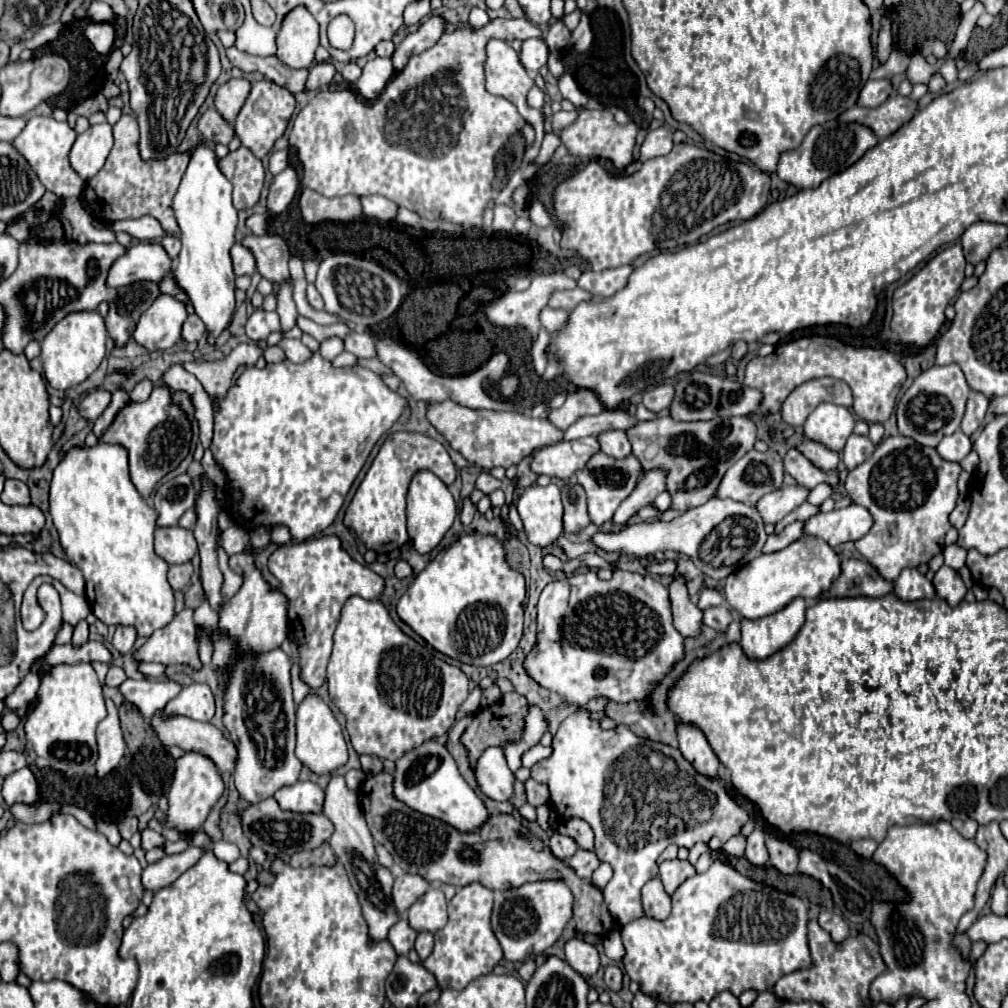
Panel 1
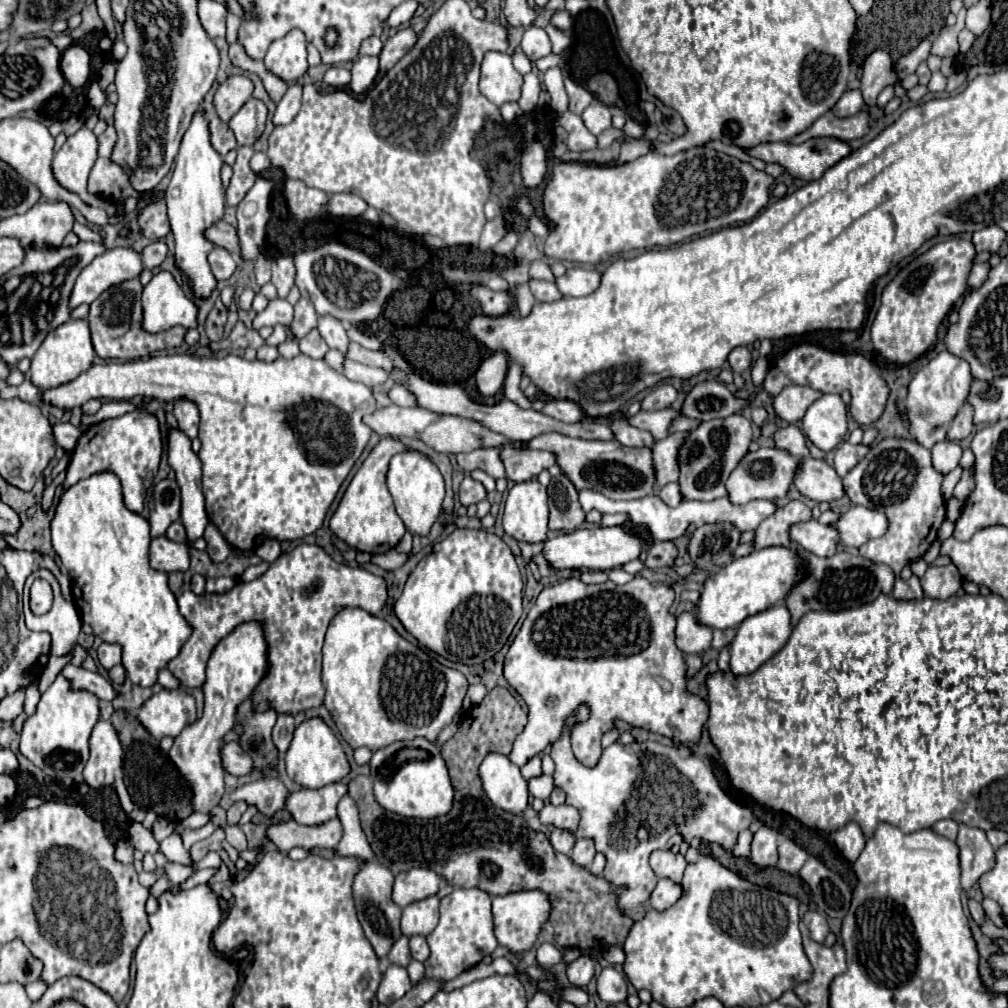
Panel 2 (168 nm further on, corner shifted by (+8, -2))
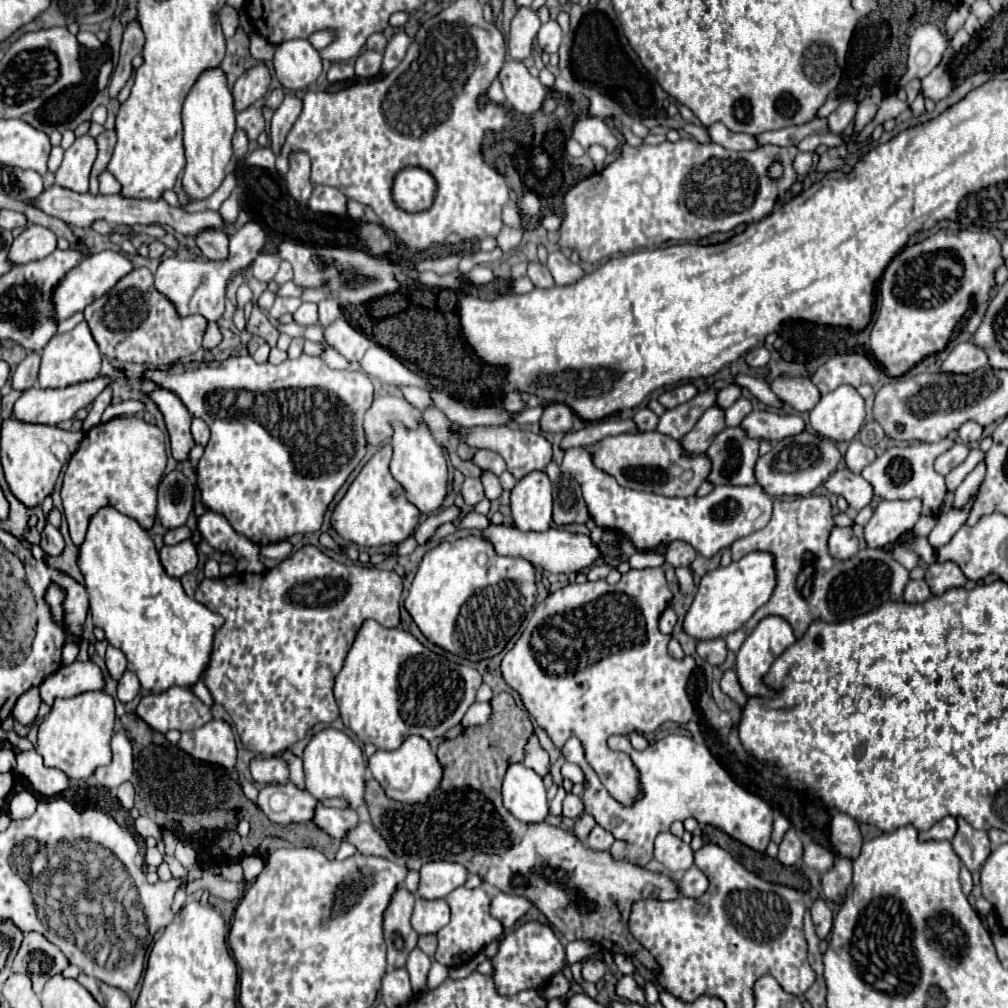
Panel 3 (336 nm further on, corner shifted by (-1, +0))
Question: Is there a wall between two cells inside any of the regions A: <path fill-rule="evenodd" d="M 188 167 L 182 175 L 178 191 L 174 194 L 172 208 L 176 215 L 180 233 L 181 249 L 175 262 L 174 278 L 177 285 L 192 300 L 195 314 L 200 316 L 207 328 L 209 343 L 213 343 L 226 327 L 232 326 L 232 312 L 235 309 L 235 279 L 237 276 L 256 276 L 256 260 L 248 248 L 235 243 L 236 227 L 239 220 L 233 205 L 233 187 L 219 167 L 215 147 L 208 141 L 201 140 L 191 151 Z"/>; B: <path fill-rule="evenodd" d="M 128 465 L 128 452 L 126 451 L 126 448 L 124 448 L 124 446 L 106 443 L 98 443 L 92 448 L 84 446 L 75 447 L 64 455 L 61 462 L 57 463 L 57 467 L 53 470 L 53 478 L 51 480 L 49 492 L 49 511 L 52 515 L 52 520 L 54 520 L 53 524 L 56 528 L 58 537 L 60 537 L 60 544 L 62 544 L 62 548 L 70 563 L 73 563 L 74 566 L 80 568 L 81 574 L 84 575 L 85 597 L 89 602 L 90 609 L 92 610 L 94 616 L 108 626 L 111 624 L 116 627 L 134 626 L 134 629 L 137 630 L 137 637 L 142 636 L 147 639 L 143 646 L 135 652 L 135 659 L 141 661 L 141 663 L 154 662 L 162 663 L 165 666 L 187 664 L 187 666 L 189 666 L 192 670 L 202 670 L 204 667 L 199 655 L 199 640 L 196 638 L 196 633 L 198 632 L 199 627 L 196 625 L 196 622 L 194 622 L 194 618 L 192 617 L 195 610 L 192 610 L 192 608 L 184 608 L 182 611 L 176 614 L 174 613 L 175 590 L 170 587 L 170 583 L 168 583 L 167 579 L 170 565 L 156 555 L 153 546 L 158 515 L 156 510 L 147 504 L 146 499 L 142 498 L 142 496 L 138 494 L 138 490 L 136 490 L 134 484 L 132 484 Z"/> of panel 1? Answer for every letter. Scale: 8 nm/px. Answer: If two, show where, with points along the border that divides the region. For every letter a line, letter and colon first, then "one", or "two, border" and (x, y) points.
A: two, border (234, 242), (229, 250), (229, 257), (233, 273), (236, 277)
B: two, border (175, 614), (166, 625), (156, 629), (147, 639)

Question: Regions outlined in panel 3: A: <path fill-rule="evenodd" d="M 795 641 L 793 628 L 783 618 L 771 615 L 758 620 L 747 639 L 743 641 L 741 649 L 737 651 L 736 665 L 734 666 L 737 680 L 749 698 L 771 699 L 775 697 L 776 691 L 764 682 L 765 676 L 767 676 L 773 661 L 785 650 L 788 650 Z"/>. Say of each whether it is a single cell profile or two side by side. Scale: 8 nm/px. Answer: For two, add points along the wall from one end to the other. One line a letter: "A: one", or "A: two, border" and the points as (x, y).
A: one

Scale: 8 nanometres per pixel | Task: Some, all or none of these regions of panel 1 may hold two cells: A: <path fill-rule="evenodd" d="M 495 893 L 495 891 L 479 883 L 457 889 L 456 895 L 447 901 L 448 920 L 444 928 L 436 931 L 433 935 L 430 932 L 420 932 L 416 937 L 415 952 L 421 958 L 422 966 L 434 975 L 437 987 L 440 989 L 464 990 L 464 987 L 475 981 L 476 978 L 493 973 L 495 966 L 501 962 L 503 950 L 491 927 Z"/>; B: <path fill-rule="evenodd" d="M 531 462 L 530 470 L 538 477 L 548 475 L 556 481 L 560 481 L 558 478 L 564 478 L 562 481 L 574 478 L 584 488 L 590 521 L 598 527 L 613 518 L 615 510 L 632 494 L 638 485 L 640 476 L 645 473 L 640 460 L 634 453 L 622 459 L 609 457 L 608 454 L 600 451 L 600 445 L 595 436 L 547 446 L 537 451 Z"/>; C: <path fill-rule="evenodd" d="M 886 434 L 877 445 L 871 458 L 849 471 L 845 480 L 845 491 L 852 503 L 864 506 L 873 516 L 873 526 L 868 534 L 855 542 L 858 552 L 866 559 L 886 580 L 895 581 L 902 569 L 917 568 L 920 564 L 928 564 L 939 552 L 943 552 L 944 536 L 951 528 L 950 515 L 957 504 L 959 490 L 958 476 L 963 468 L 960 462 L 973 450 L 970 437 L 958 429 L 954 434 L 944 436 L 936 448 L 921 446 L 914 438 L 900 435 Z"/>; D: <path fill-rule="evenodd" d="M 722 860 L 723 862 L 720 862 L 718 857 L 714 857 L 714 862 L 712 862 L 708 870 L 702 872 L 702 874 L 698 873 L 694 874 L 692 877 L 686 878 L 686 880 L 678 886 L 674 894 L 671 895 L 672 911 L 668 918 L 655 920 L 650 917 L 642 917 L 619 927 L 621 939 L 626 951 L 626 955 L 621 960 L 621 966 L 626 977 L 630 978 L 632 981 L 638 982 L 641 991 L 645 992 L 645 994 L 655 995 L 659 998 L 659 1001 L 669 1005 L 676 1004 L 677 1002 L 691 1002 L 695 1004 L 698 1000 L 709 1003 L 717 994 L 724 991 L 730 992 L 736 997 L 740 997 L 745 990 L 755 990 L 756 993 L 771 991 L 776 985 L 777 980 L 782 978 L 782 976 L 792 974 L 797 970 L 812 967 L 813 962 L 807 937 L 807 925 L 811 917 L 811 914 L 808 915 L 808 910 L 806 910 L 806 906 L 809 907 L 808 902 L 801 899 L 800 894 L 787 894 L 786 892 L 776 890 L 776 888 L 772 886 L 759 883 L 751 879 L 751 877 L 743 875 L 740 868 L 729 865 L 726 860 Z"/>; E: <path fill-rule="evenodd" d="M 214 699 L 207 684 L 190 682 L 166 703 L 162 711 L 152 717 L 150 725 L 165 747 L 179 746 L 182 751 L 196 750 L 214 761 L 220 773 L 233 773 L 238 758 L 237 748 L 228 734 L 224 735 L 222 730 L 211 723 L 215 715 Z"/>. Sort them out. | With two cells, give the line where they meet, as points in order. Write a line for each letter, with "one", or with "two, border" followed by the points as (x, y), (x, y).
A: two, border (433, 935), (433, 948), (421, 961)
B: two, border (599, 451), (596, 451), (588, 459), (586, 464), (573, 475), (574, 477)
C: two, border (936, 448), (937, 453), (941, 457), (959, 463)
D: one
E: two, border (162, 711), (161, 713), (164, 716), (184, 715), (191, 719), (210, 722)

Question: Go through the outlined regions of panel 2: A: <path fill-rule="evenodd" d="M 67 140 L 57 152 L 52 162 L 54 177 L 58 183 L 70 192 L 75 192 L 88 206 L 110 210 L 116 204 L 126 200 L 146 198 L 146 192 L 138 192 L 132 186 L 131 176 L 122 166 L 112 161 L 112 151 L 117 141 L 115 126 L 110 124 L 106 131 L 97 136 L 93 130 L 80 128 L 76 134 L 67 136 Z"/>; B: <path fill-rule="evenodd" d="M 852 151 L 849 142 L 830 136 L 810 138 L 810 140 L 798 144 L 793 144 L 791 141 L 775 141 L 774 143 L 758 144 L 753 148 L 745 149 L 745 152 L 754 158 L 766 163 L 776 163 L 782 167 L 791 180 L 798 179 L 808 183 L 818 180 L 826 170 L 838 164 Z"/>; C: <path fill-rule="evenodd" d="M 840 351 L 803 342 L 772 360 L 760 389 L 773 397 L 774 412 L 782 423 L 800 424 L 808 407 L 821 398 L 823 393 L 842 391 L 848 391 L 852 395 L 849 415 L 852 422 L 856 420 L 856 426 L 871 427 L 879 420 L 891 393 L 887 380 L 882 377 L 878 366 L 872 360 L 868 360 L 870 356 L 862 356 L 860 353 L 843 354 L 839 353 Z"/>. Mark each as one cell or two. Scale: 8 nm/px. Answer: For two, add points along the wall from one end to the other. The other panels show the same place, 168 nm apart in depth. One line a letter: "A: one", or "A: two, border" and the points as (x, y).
A: two, border (97, 136), (97, 156), (86, 180), (86, 189), (95, 196), (108, 200), (112, 205)
B: one
C: two, border (822, 393), (818, 389), (806, 384), (789, 384), (773, 397)

